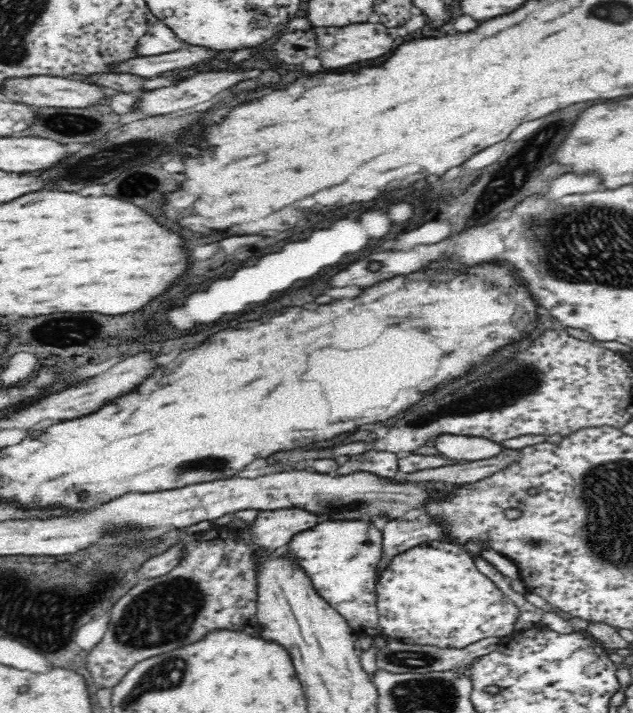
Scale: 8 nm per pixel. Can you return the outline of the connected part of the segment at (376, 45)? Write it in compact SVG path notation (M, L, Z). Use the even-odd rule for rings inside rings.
M352 22L348 26L313 27L316 35L318 58L324 68L346 68L354 62L374 60L394 48L394 40L388 34L388 27L382 23Z

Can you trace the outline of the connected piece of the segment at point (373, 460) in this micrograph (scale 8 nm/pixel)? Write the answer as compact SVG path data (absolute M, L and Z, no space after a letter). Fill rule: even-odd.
M366 450L362 454L354 454L334 472L336 475L352 472L373 472L382 478L396 478L399 473L398 457L385 450Z

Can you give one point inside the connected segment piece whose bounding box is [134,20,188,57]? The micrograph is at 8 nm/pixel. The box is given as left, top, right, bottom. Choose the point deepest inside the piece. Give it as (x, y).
(159, 39)

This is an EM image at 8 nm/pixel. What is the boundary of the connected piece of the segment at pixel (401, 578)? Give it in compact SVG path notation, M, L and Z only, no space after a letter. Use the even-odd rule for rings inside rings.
M422 542L392 556L390 565L377 574L374 584L379 625L387 639L404 644L426 644L440 648L462 648L488 637L504 639L515 631L519 609L509 603L502 589L475 566L475 557L454 543Z

